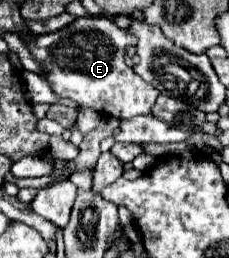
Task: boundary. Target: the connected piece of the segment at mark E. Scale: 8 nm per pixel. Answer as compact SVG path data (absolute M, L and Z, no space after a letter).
M95 16L77 18L73 24L69 24L63 30L57 30L53 34L45 34L45 36L37 36L31 40L23 38L23 42L29 46L31 54L45 66L47 82L51 84L53 92L59 94L61 98L71 98L85 108L93 108L93 110L113 116L117 120L133 118L139 114L151 114L151 108L159 96L159 90L155 86L151 86L149 82L145 82L141 76L137 76L133 72L133 68L129 68L125 64L125 58L123 58L125 46L137 44L137 38L133 38L133 34L129 34L127 30L117 28L107 18L95 18Z

